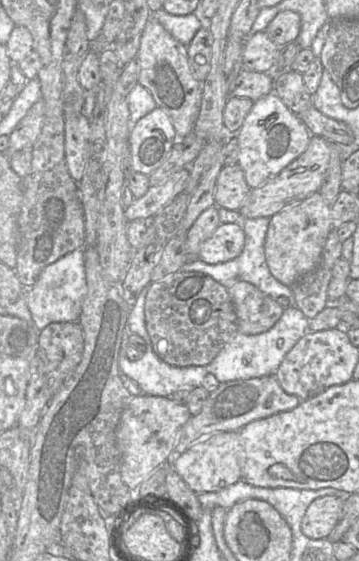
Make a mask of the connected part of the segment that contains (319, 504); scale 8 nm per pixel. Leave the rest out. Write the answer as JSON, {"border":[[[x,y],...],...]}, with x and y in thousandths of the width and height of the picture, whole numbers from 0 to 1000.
{"border":[[[897,884],[875,889],[841,923],[841,950],[866,961],[911,959],[947,925],[953,906],[950,884]]]}

